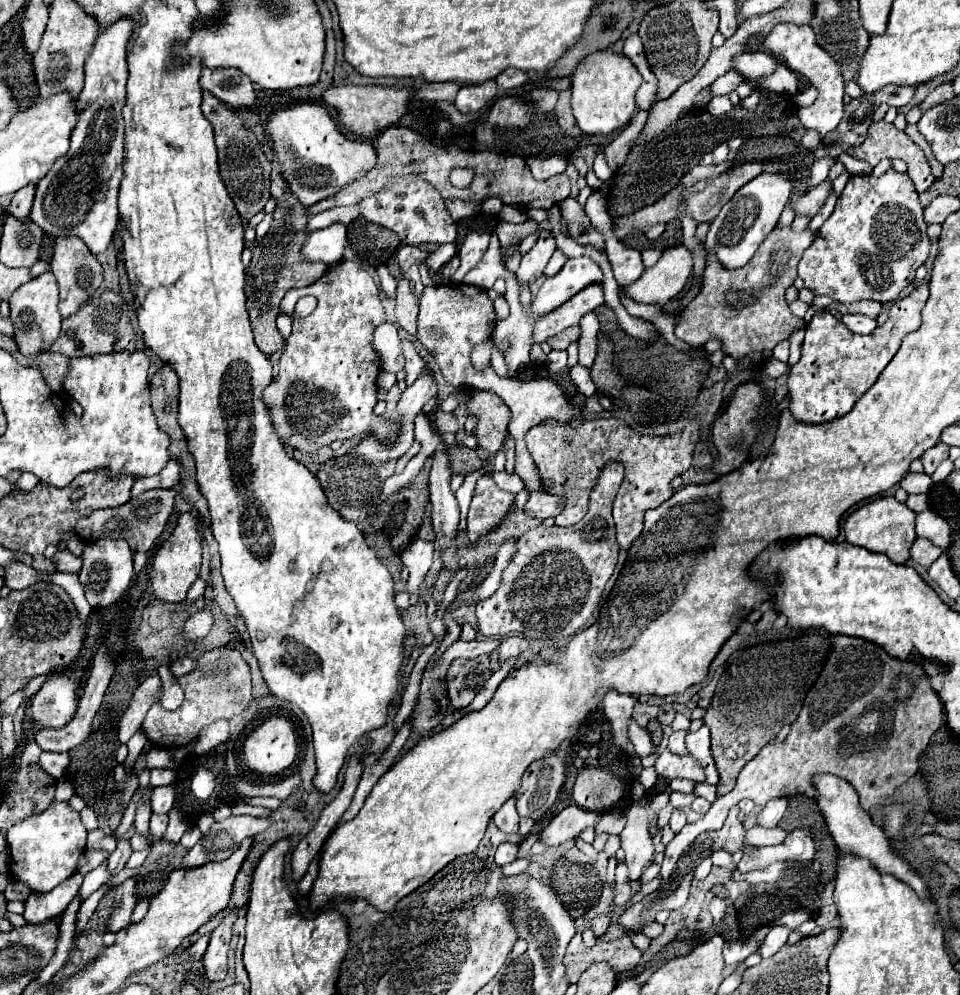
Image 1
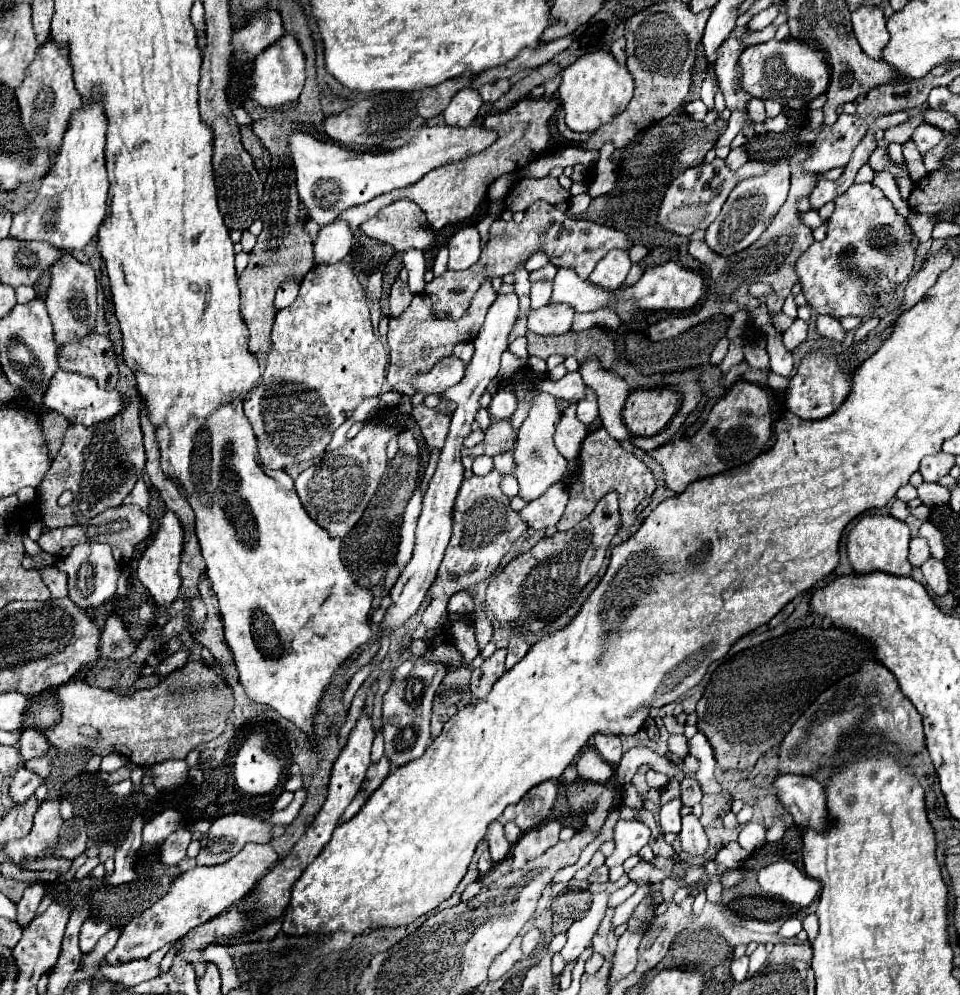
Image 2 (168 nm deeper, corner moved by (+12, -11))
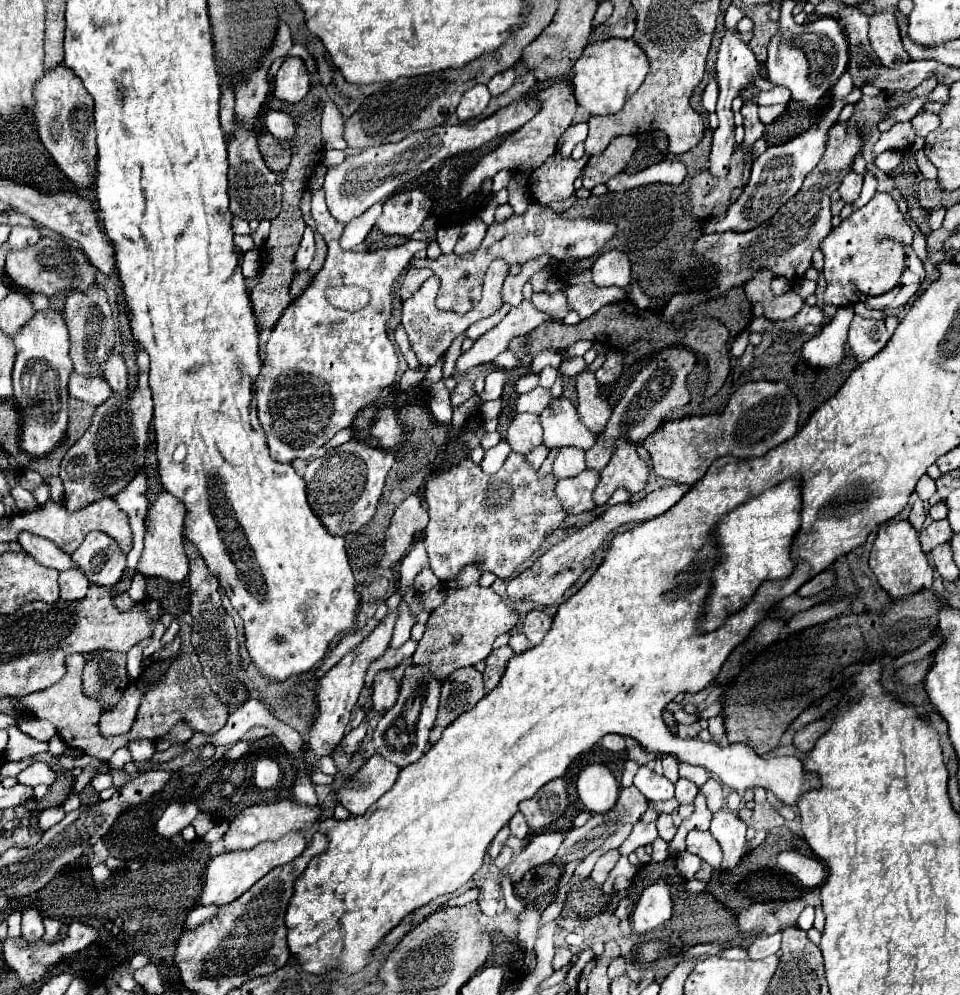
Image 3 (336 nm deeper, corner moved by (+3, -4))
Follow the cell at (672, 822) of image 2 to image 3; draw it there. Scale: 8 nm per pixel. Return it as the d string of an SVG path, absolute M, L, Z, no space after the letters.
M680 778L680 780L676 782L676 798L678 798L680 804L690 804L690 802L694 802L696 794L698 794L698 788L696 788L694 782L690 782L690 780L686 780L686 778Z

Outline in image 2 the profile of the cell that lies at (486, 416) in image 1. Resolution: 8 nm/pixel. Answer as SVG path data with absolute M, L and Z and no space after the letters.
M495 421L485 429L483 435L483 443L485 443L485 455L497 455L497 453L505 453L511 451L515 445L515 433L511 429L509 421Z

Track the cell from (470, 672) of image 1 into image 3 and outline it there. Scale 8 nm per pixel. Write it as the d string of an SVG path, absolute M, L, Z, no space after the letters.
M474 666L452 672L452 676L448 676L442 686L440 710L430 730L430 744L440 738L448 724L452 724L460 714L468 712L480 698L484 698L484 694L486 692L482 684L482 674Z

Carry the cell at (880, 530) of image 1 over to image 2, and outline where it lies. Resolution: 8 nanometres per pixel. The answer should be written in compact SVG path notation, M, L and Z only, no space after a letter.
M883 513L863 515L847 535L847 557L857 573L869 573L877 569L883 573L907 577L911 573L911 565L907 561L909 541L911 535L909 535L909 525L905 521L899 521Z

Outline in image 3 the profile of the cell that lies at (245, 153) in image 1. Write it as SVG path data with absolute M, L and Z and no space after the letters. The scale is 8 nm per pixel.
M236 128L234 138L228 144L228 192L230 192L230 210L232 214L244 220L274 220L280 214L282 206L282 188L276 172L272 172L258 152L258 142L252 132L244 132L244 128Z

